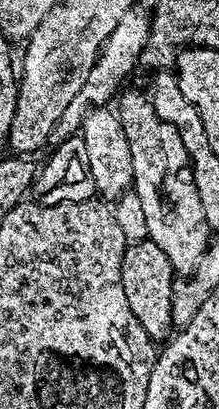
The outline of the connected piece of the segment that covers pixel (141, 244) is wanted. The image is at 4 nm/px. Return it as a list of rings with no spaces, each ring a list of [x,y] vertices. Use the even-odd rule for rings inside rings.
[[[145,238],[130,242],[123,253],[123,293],[131,304],[131,313],[139,317],[139,325],[147,329],[155,341],[165,341],[174,334],[173,285],[175,272],[167,253],[159,249],[155,241]]]

